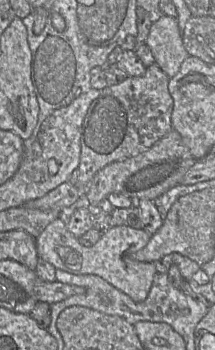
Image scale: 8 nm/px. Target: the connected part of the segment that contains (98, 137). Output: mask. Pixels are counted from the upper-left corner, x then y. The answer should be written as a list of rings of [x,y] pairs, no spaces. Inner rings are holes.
[[[154,63],[146,68],[144,75],[126,77],[121,83],[100,90],[100,95],[91,103],[82,126],[79,174],[75,186],[82,191],[83,199],[84,193],[98,171],[114,161],[126,159],[150,148],[172,130],[173,99],[168,91],[168,83],[169,77]]]

